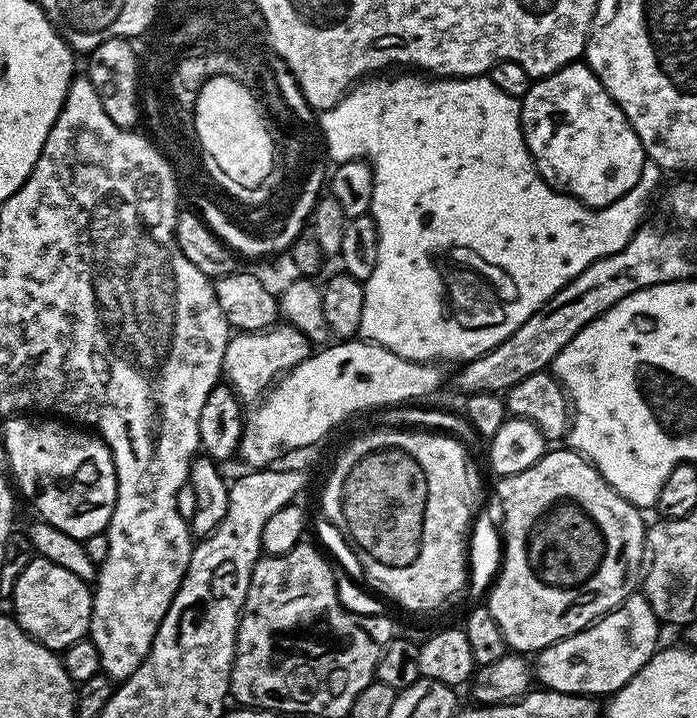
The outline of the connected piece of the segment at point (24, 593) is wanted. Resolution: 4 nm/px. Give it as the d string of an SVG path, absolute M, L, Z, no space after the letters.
M33 558L22 570L10 597L15 623L39 644L63 650L89 635L93 589L78 574L70 574L58 562Z

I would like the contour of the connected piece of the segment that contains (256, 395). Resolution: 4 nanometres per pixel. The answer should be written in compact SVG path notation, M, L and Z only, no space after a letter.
M287 322L277 323L262 332L236 332L226 346L223 375L241 401L256 402L285 372L301 364L309 354L308 336Z

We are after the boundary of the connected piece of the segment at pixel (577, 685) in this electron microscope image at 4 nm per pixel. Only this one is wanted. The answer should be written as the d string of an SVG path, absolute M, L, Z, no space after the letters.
M629 594L619 608L613 608L596 623L535 653L535 679L539 683L541 680L544 683L541 685L549 692L607 697L626 686L626 682L630 682L630 678L634 678L634 674L638 674L638 670L650 662L661 643L660 628L661 621L657 620L646 597L642 594Z

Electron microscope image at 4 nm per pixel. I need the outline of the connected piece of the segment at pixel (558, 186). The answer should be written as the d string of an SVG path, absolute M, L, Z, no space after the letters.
M587 63L568 64L564 68L559 68L554 74L539 77L533 82L530 90L524 95L524 99L520 101L520 124L524 127L524 141L528 147L528 152L532 159L536 161L536 169L540 171L541 178L557 192L565 193L573 196L575 200L582 201L587 208L605 208L610 206L610 202L618 202L618 198L622 198L640 180L640 175L646 163L642 142L635 130L632 129L632 123L628 121L624 111L616 105L616 99L605 90L602 81L596 77Z

